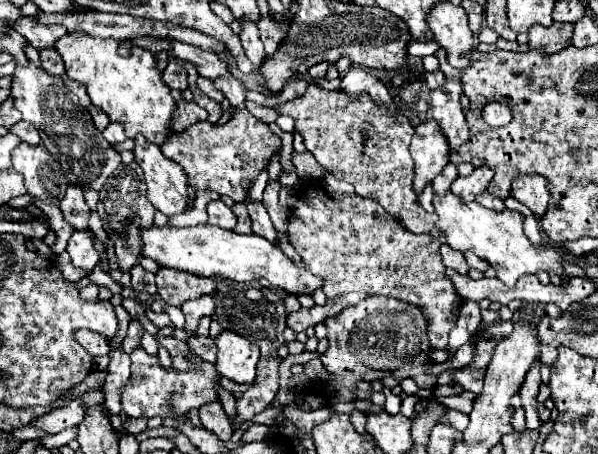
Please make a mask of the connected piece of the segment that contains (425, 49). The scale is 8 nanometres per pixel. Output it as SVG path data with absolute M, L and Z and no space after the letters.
M412 41L410 45L408 45L408 55L412 55L412 57L424 57L424 55L434 55L436 51L438 51L438 43L434 45L434 43L418 43L418 41Z

